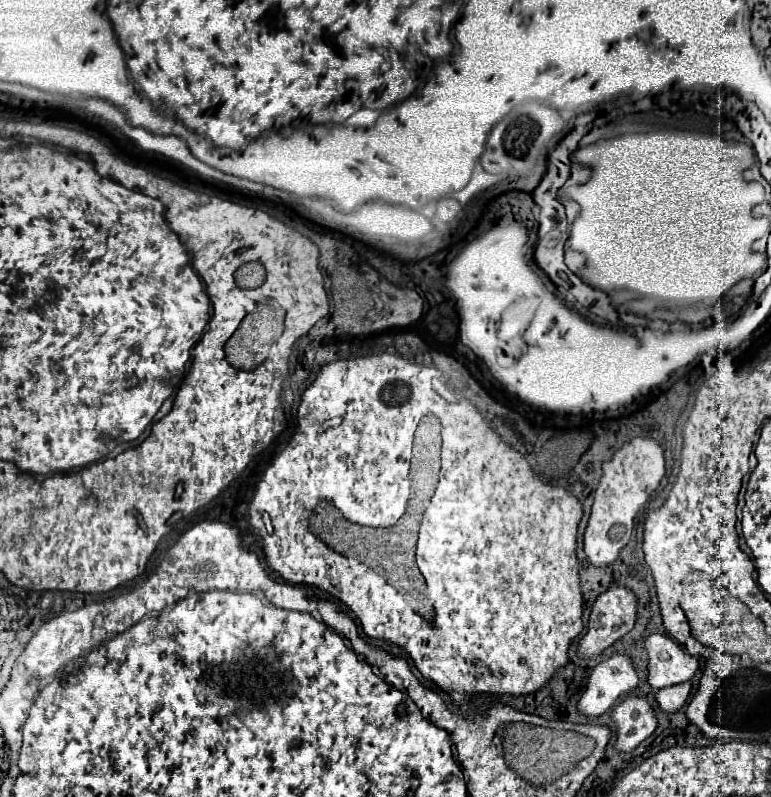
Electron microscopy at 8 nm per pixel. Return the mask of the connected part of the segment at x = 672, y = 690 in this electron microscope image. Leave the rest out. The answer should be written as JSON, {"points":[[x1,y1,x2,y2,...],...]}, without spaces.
{"points":[[682,682,678,686,668,686,658,690,656,702,664,712,676,712,684,706,688,694,690,694,690,682]]}

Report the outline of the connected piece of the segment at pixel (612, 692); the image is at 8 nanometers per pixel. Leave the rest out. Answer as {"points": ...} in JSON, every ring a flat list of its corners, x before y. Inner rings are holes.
{"points":[[614,654,592,670,578,708,584,716,600,716,636,686,638,674,634,670,632,658,628,654]]}

